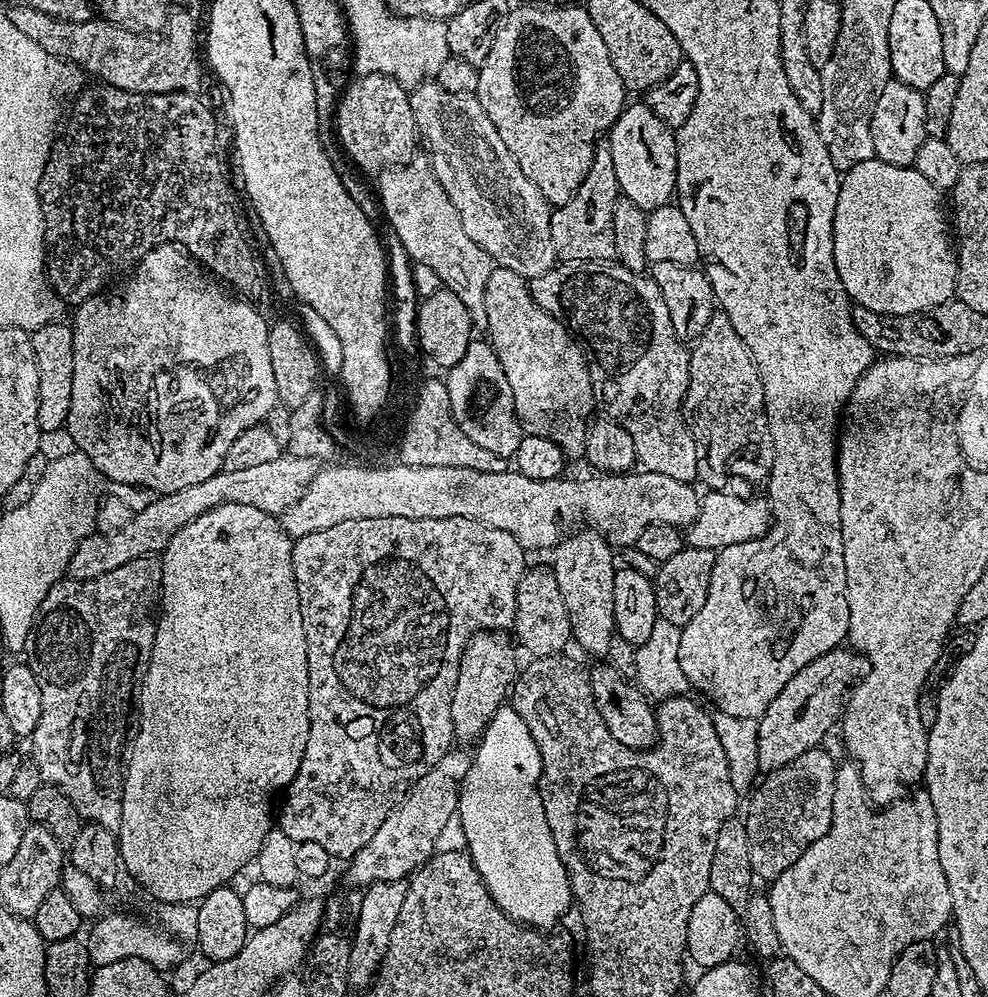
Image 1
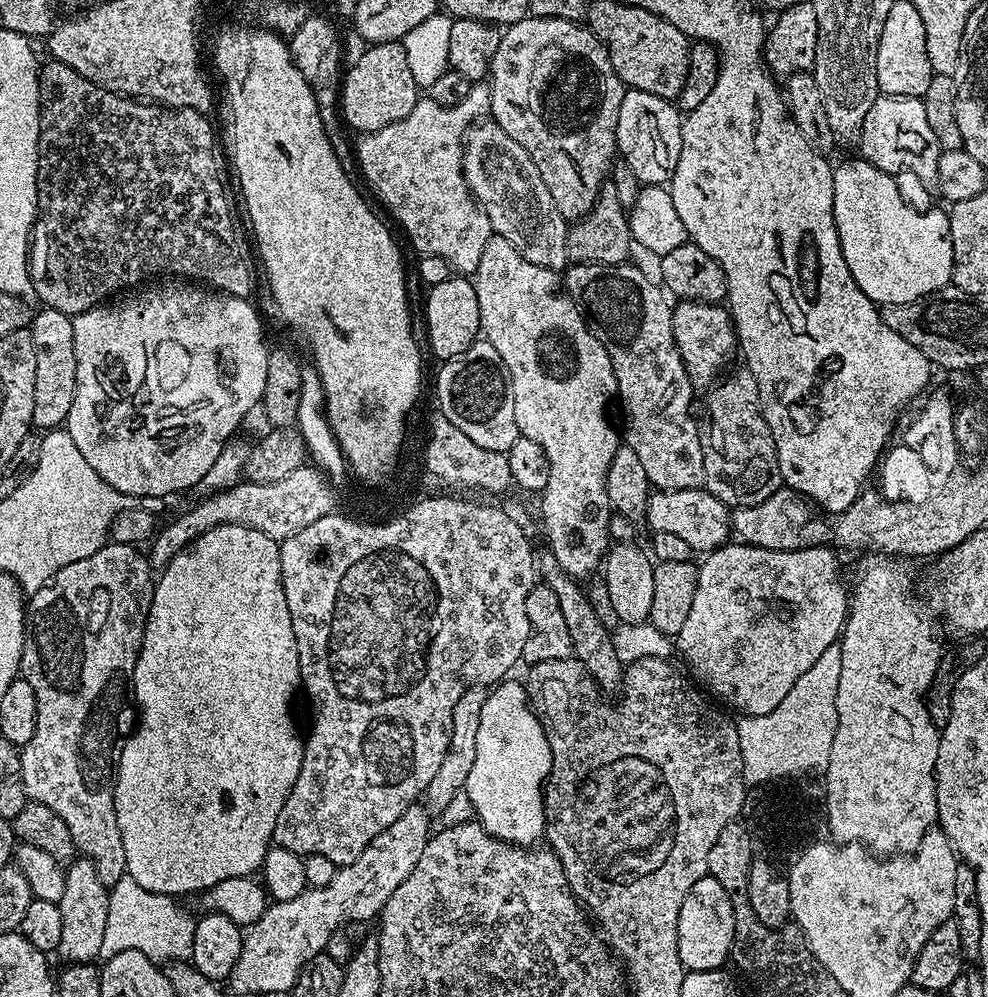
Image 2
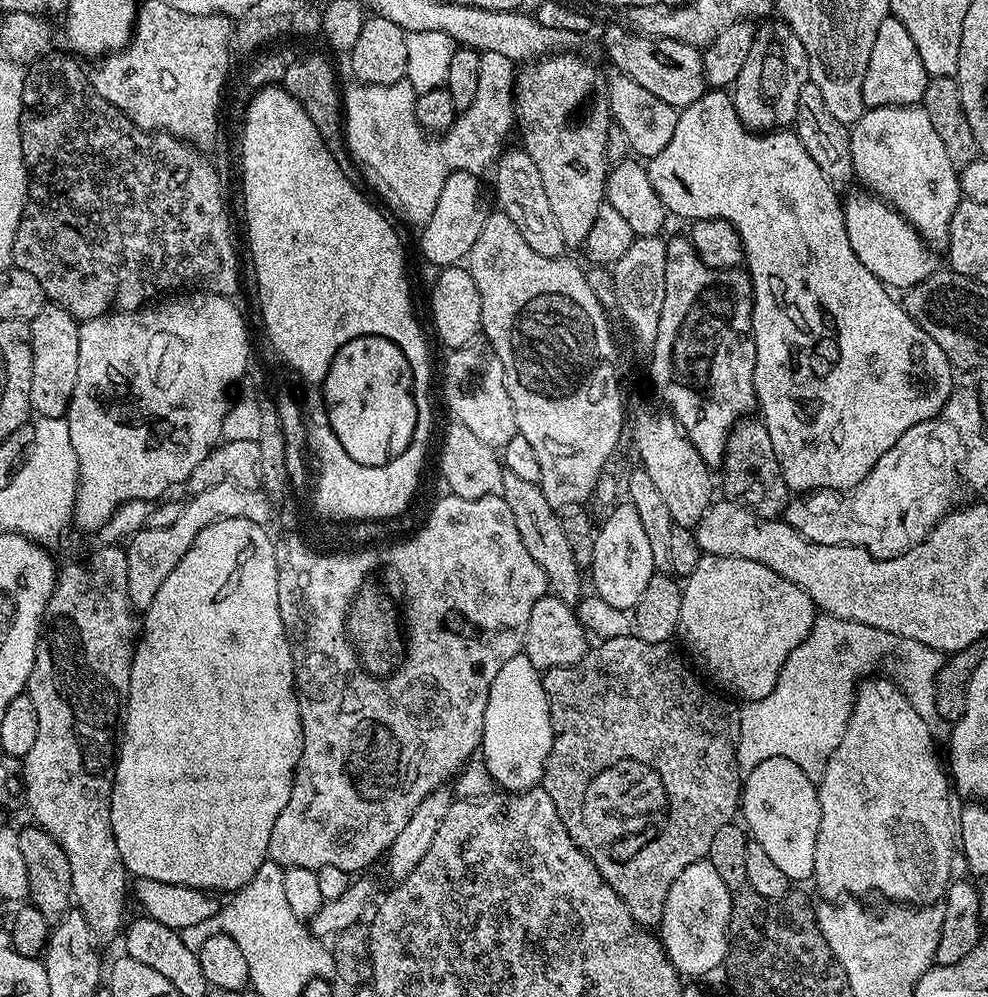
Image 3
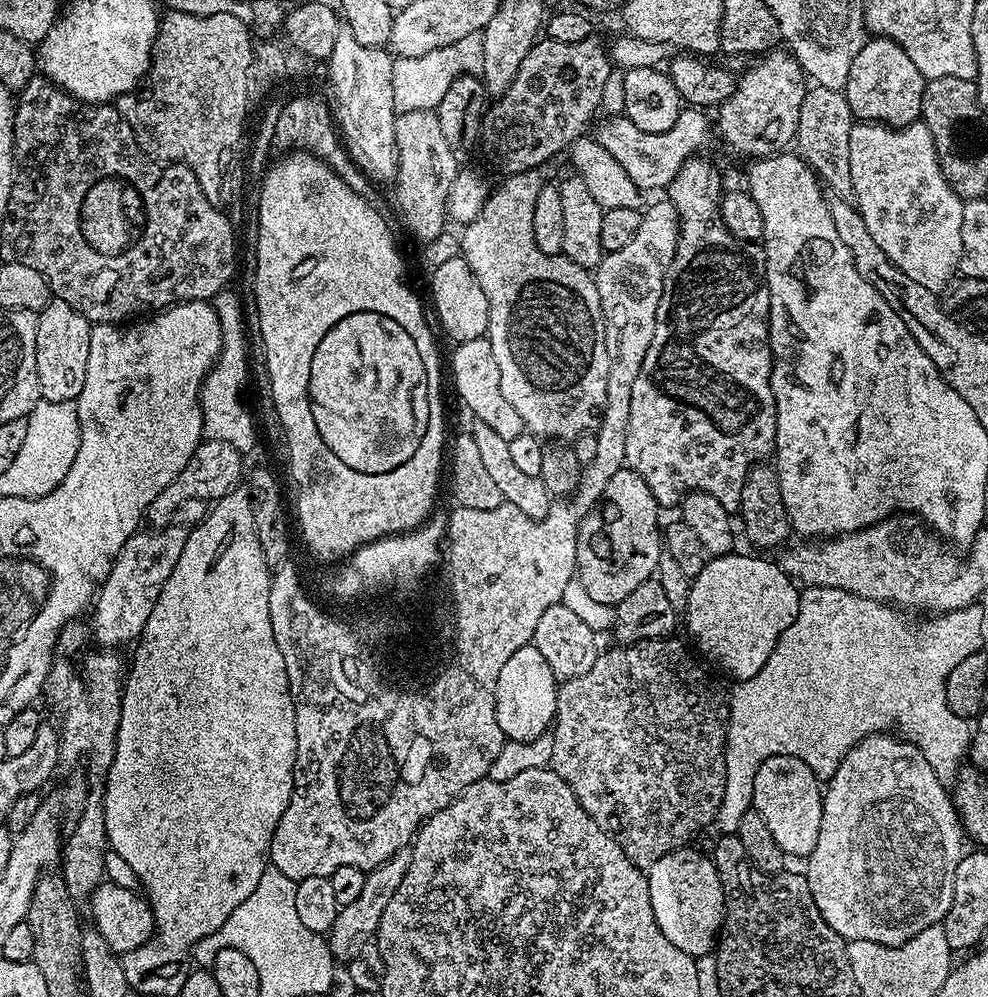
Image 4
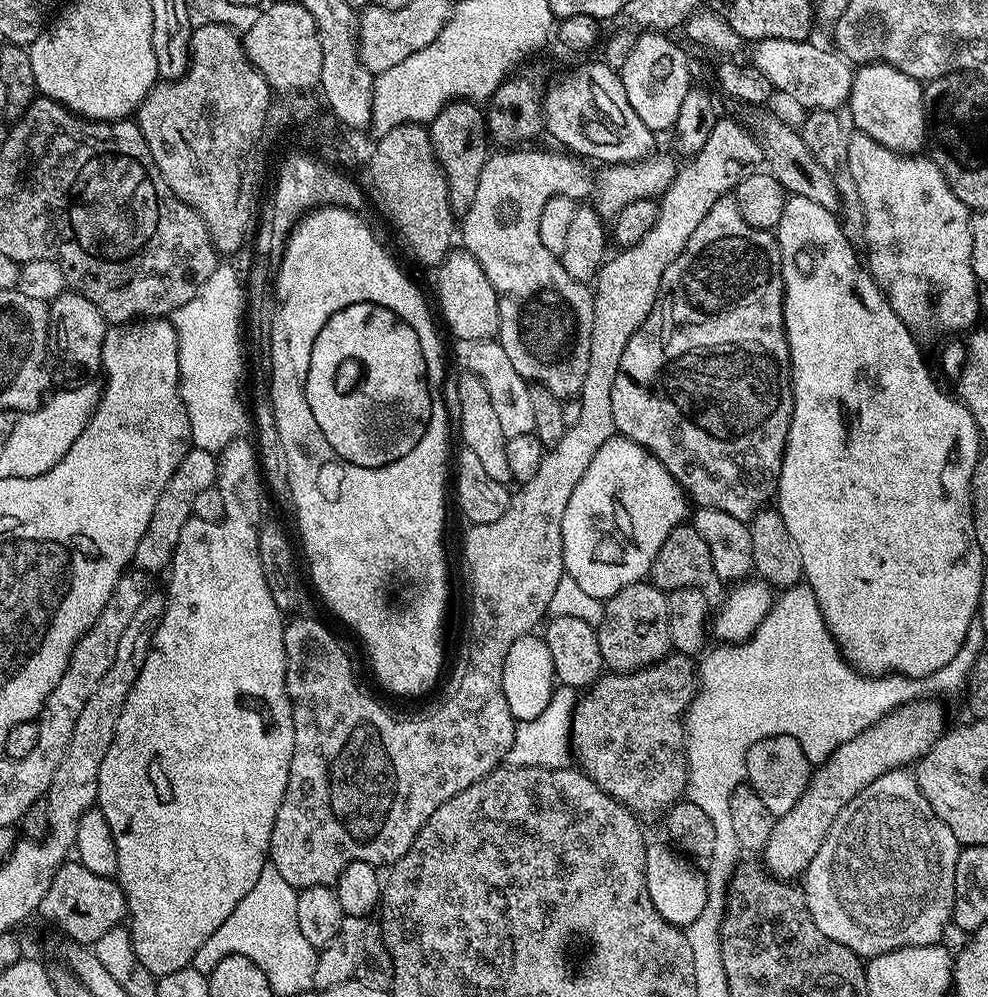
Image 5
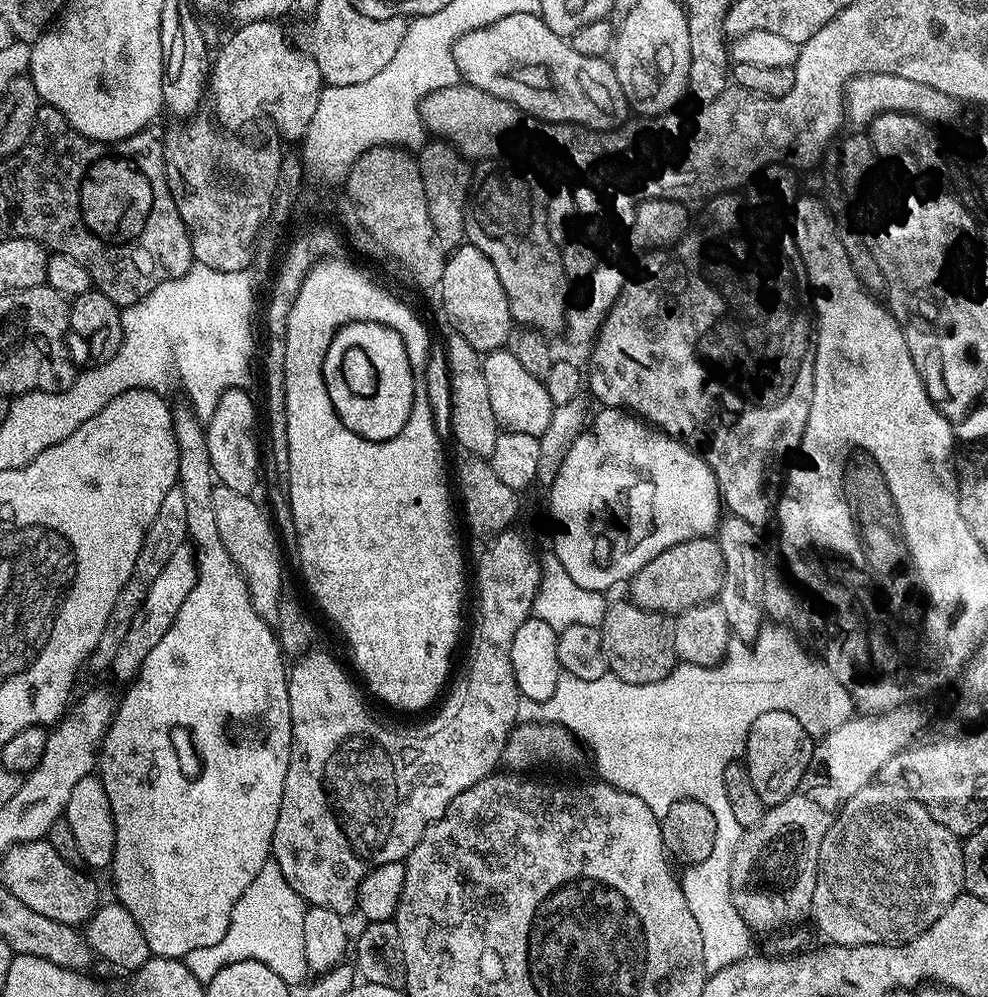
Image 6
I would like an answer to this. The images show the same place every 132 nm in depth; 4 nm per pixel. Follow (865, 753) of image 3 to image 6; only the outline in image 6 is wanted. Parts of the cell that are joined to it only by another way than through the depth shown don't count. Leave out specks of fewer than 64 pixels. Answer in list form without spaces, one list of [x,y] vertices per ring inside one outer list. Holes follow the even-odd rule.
[[[869,786],[858,790],[850,802],[836,816],[836,820],[826,830],[826,838],[822,838],[822,846],[818,850],[818,878],[814,886],[814,902],[812,903],[811,919],[816,919],[820,932],[825,941],[842,946],[870,946],[871,944],[905,944],[918,938],[938,918],[942,918],[942,910],[954,902],[964,892],[964,845],[961,837],[953,834],[946,826],[934,822],[926,810],[917,800],[907,799],[899,794],[893,794],[883,786]]]

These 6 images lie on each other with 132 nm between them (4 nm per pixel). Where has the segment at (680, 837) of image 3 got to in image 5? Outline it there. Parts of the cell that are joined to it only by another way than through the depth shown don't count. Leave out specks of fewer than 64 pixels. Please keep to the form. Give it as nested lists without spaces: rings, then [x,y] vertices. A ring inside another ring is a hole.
[[[669,654],[656,664],[637,672],[612,672],[601,675],[577,699],[572,714],[571,745],[585,776],[633,814],[660,812],[672,807],[685,795],[686,758],[680,753],[680,710],[692,704],[698,691],[698,668],[693,657]]]

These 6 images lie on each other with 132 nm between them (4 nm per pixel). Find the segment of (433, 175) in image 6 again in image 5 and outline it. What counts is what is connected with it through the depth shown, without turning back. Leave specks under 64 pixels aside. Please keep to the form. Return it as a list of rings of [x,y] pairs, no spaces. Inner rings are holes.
[[[451,100],[438,115],[427,125],[428,133],[434,146],[434,154],[440,163],[440,169],[448,183],[448,197],[453,213],[464,217],[474,202],[474,193],[478,191],[478,178],[482,178],[482,166],[486,166],[490,155],[490,140],[486,127],[486,116],[479,103],[471,100]]]

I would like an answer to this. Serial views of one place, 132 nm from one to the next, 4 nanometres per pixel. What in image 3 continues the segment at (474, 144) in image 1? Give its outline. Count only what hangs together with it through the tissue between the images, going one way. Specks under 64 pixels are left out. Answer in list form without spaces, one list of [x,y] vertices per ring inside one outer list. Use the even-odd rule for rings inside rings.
[[[523,150],[505,151],[495,161],[496,200],[499,211],[507,214],[514,226],[530,242],[530,250],[543,256],[564,256],[566,245],[562,238],[562,230],[558,230],[558,218],[554,218],[554,210],[550,210],[550,201],[546,198],[546,186],[542,186],[542,174],[538,174],[538,166],[534,166],[534,158]]]

